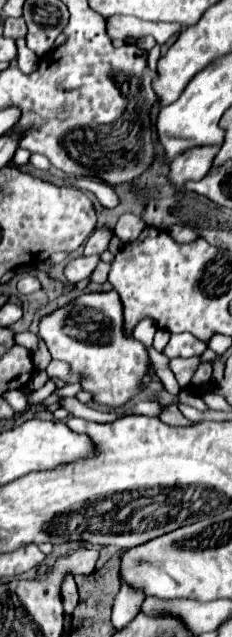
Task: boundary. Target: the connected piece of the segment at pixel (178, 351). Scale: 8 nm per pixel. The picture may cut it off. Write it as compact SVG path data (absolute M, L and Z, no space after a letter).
M182 332L182 334L172 334L170 336L170 342L164 348L164 356L168 358L192 357L194 350L206 350L206 344L202 344L202 340L198 340L190 332Z

